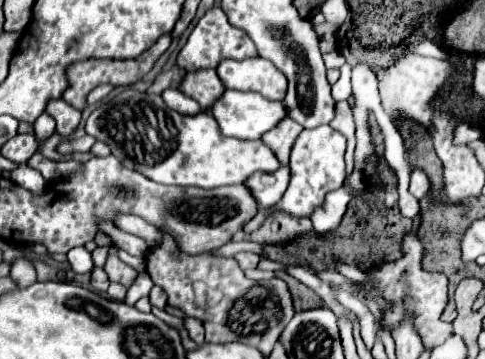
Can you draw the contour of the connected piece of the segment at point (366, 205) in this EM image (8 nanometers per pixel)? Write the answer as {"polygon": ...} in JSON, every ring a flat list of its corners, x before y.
{"polygon":[[370,117,370,133,374,137,376,149,374,149,374,157,370,157,368,165,364,167,364,177,366,177,366,185,376,185,380,189,368,189,368,193,364,197,352,199,340,227,326,235,312,231,284,247,264,245,268,259,278,261,284,267,300,265,300,267,310,267,316,271,334,269,336,263,346,263,346,265,352,265,352,267,364,271,364,267,378,267,386,261,398,259,400,241,410,229,410,219,404,219,404,215,400,215,396,175,384,161,384,143,382,143,380,127,378,127,376,119,372,119,372,117]]}

